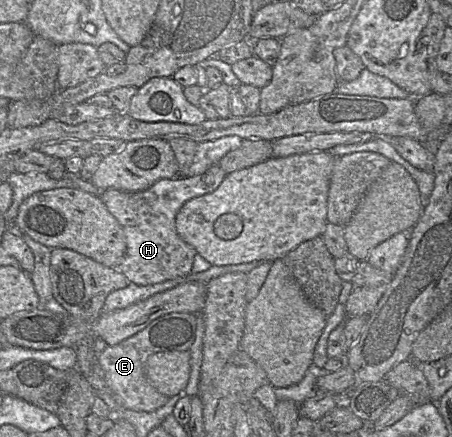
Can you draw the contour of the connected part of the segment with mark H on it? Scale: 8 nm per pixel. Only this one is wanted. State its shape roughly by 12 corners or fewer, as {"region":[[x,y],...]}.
{"region":[[219,164],[140,192],[101,190],[123,228],[118,270],[152,285],[192,273],[177,233],[189,200],[215,191]]}

